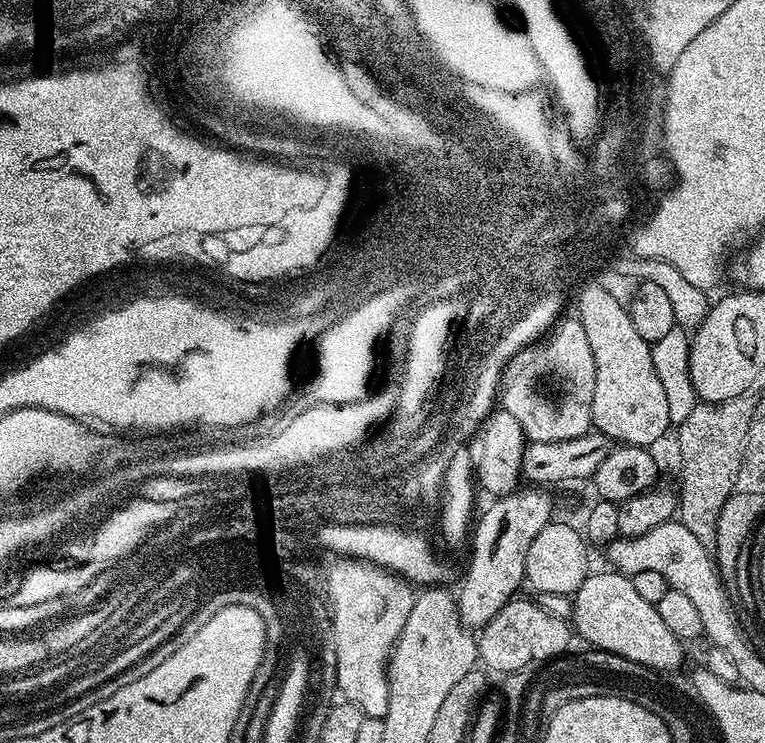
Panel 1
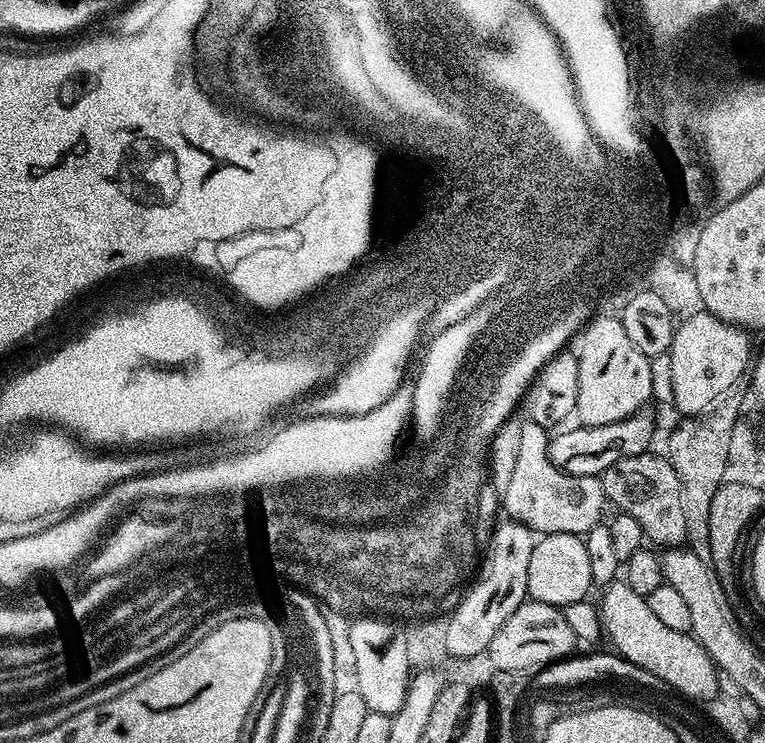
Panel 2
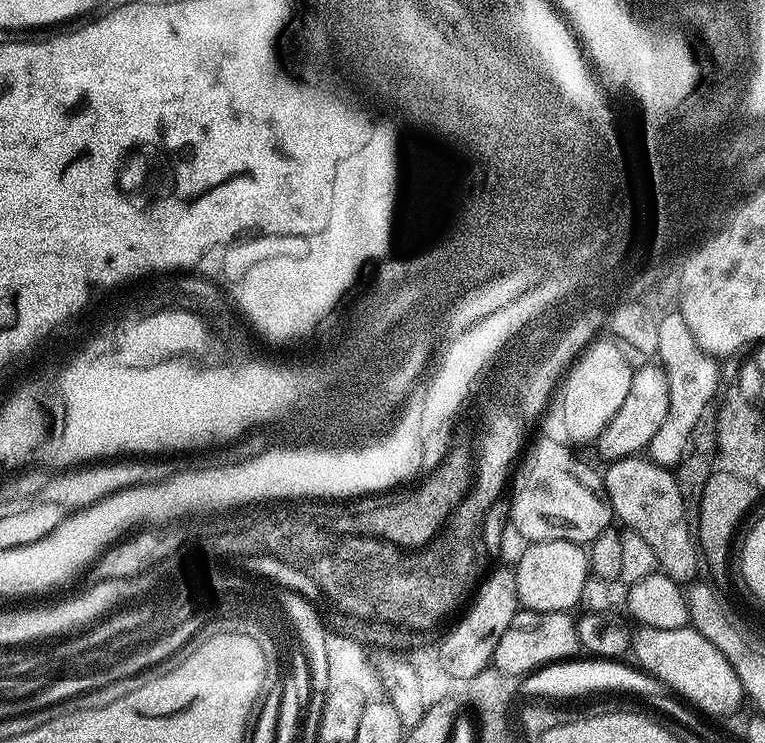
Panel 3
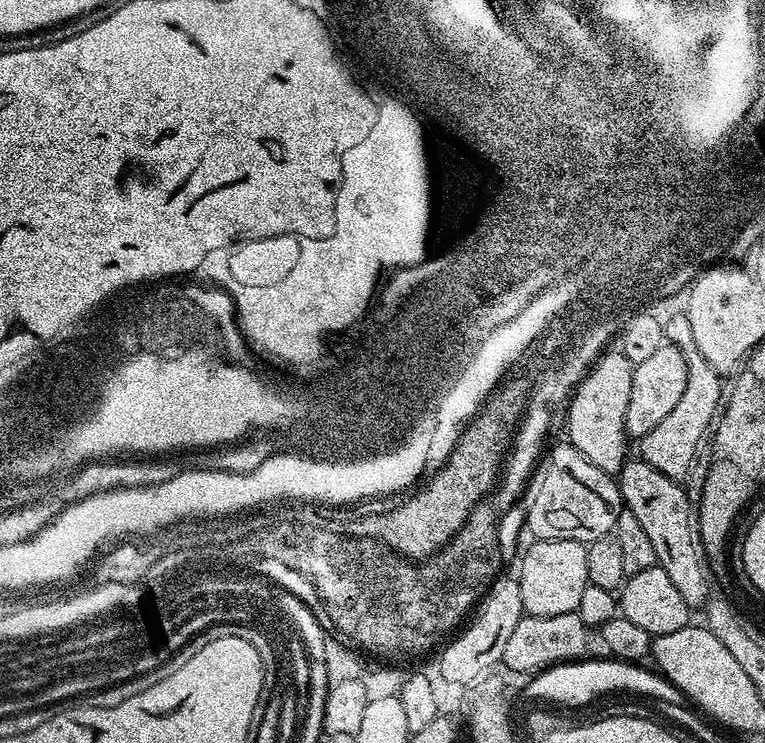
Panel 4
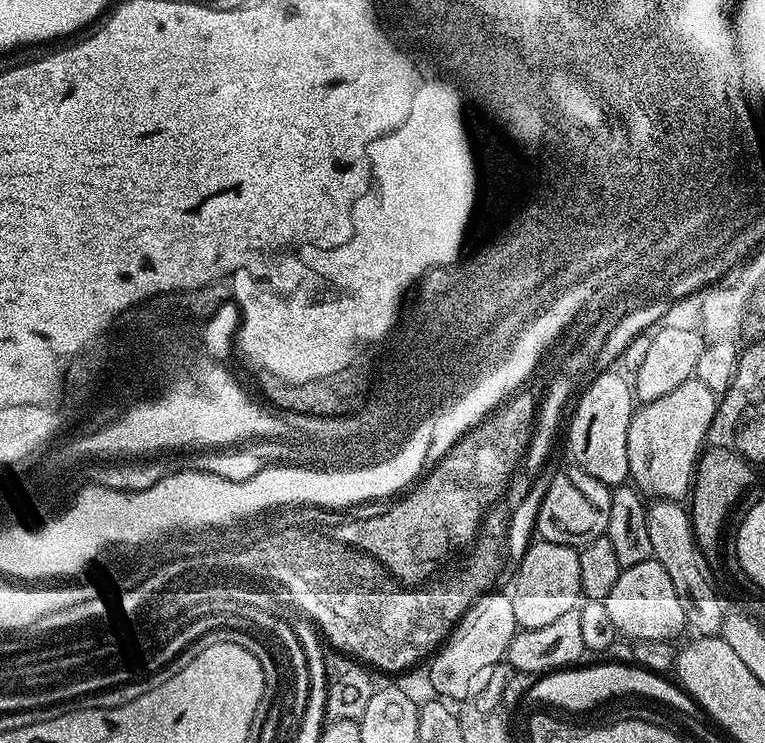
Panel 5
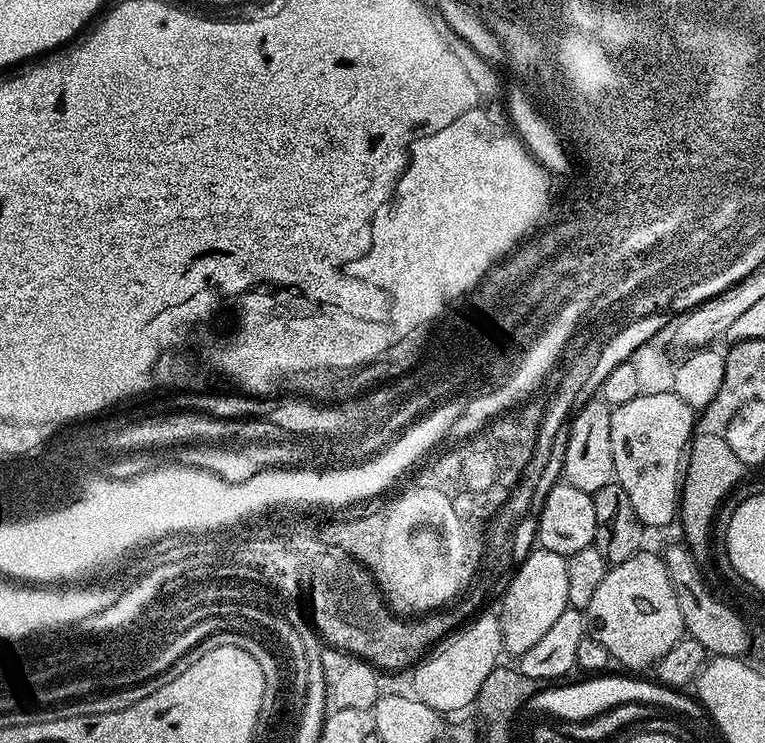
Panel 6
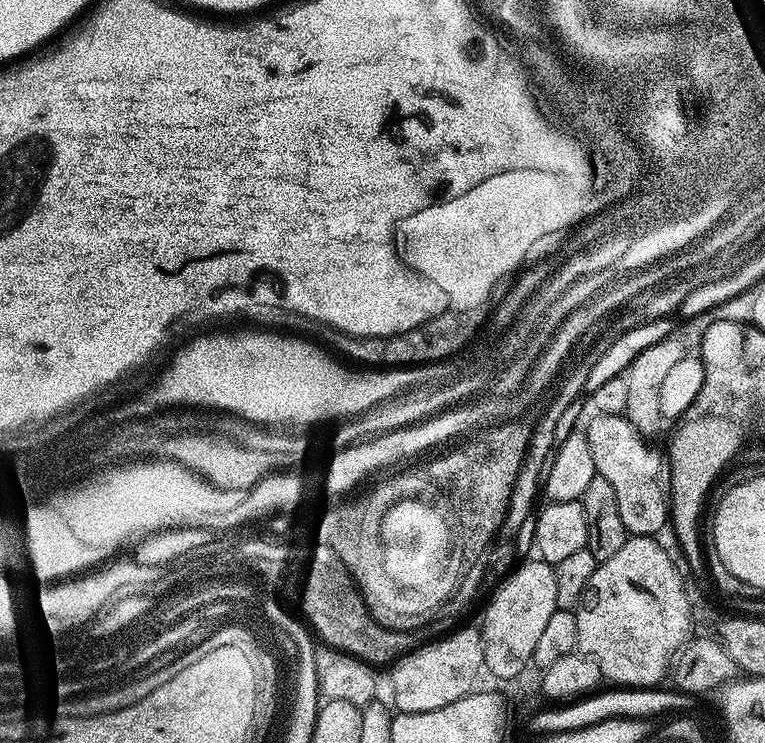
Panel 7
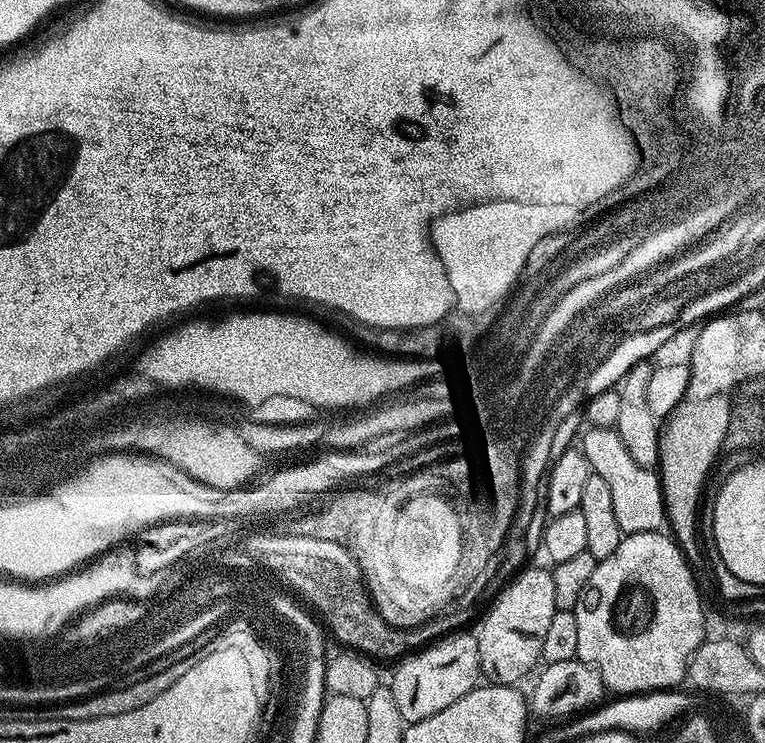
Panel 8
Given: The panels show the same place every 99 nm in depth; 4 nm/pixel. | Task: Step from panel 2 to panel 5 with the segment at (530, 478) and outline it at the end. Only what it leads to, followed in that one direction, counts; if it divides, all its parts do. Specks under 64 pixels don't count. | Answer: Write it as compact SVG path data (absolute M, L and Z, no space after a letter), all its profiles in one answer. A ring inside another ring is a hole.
M573 467L571 471L555 473L538 510L535 535L549 544L579 546L594 542L594 538L603 536L608 531L612 488L598 482L598 478L590 478L586 470Z

